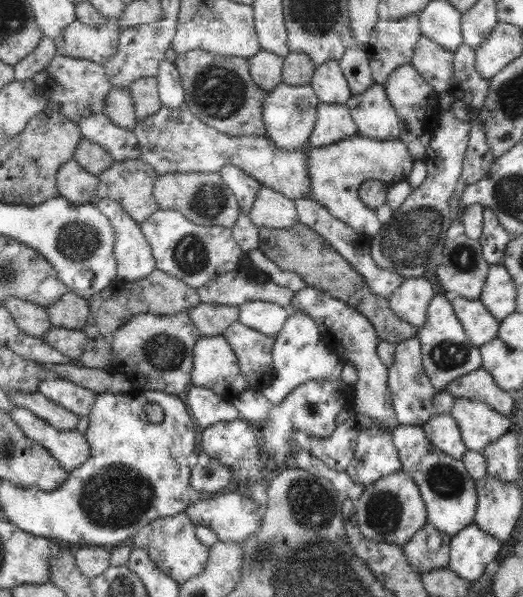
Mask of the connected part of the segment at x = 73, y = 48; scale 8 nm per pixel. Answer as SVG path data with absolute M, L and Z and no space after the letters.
M76 19L53 38L56 54L91 60L104 66L118 50L119 24L107 21L102 26L90 26Z

